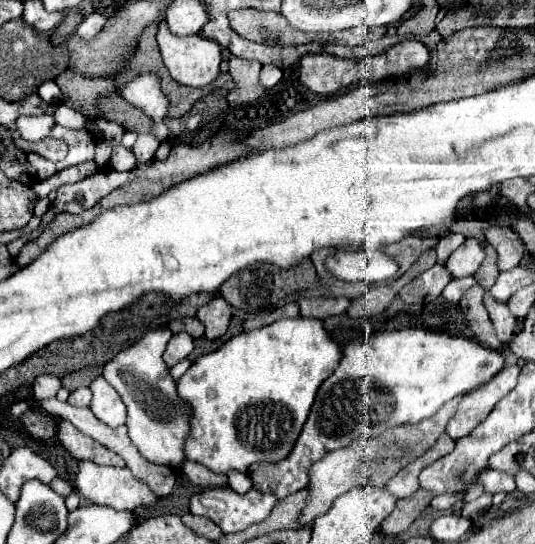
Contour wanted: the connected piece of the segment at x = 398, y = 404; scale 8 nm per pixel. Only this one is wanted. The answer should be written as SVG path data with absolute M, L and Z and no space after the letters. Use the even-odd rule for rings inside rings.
M403 328L398 330L378 332L368 339L353 341L341 350L341 362L337 370L319 386L317 398L313 402L311 414L295 442L293 452L289 458L269 464L261 462L249 468L249 478L253 488L259 492L271 492L277 500L283 500L309 484L309 468L319 462L325 454L337 448L349 446L353 440L363 436L365 430L377 426L379 422L387 420L395 410L395 426L403 424L417 424L425 418L431 418L447 400L455 398L457 394L465 394L475 390L477 386L489 382L501 368L503 368L503 354L497 350L487 350L483 344L477 344L467 338L429 332L423 328Z

